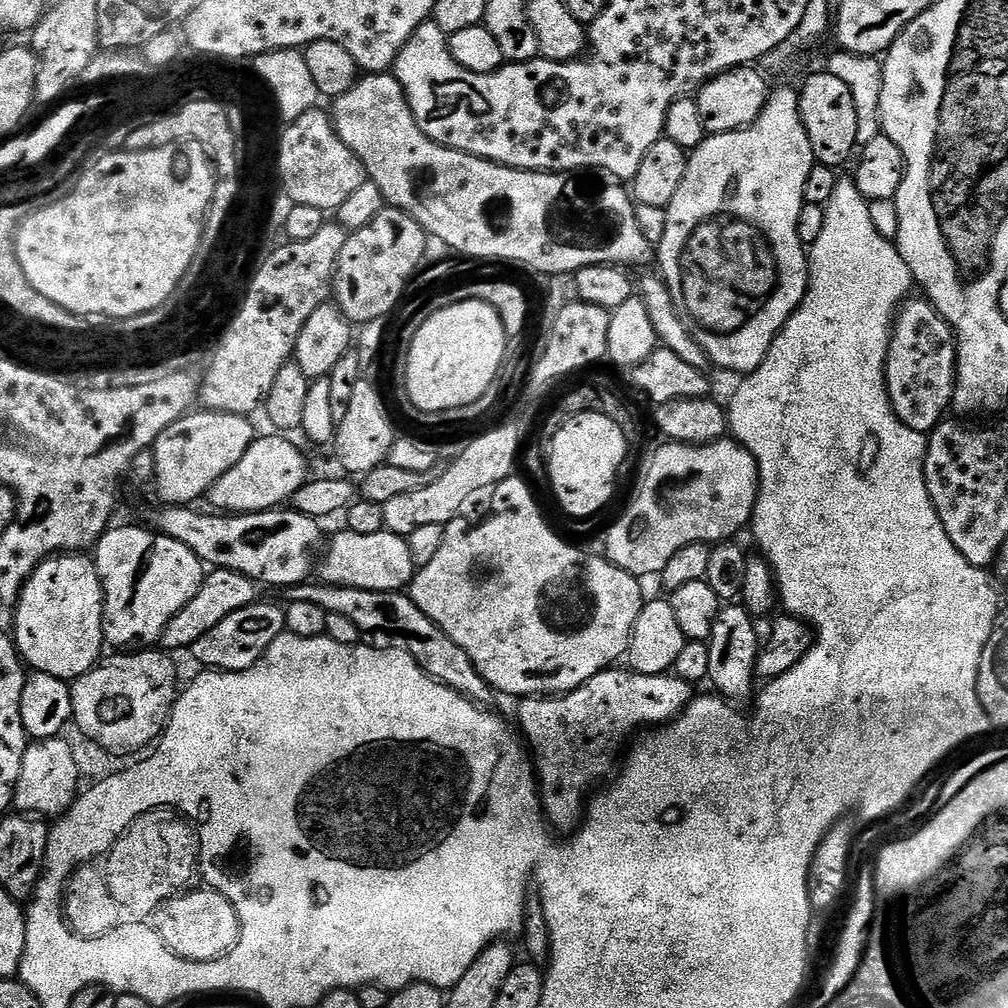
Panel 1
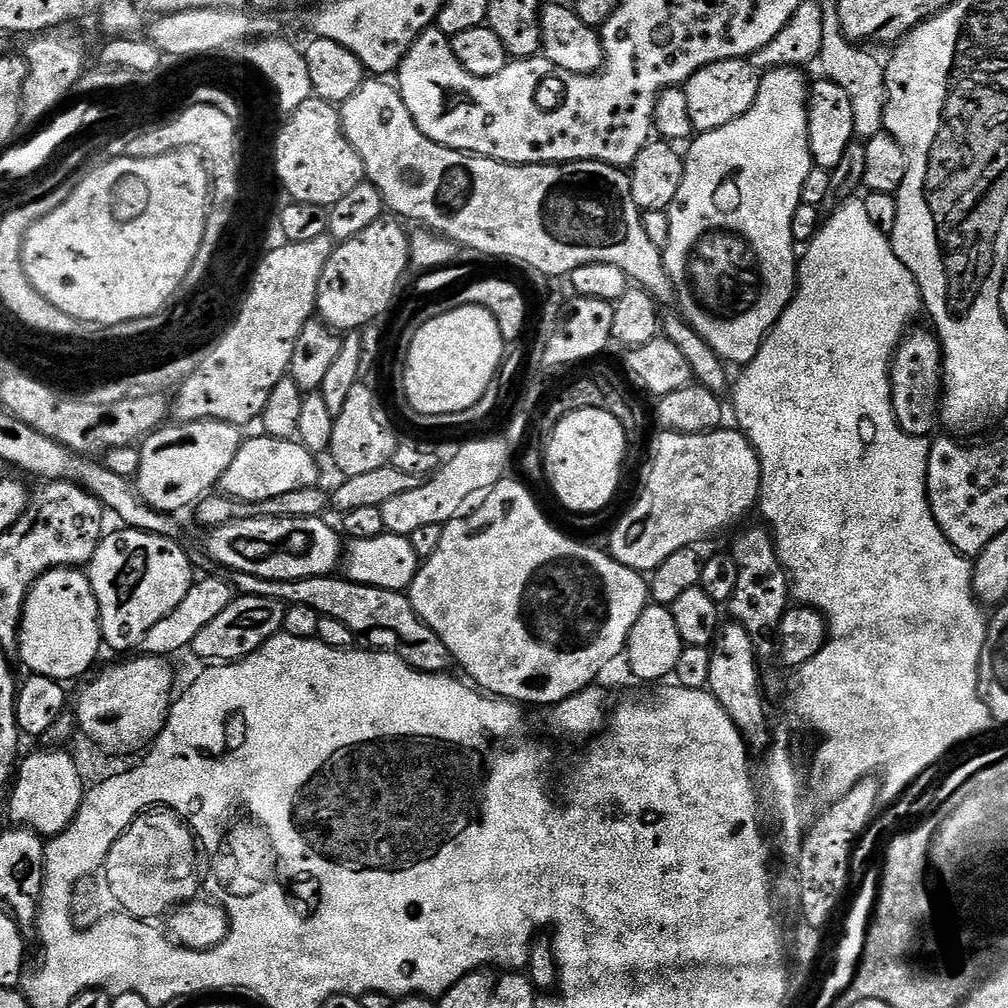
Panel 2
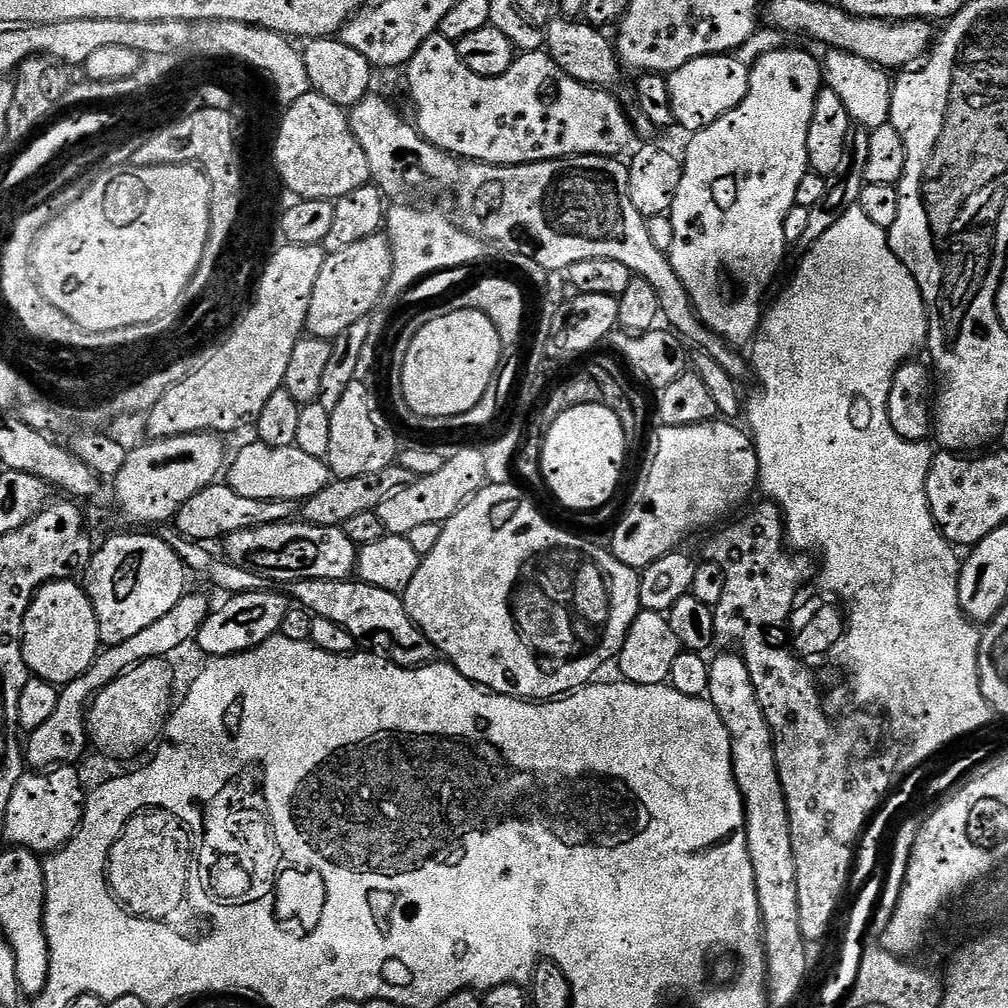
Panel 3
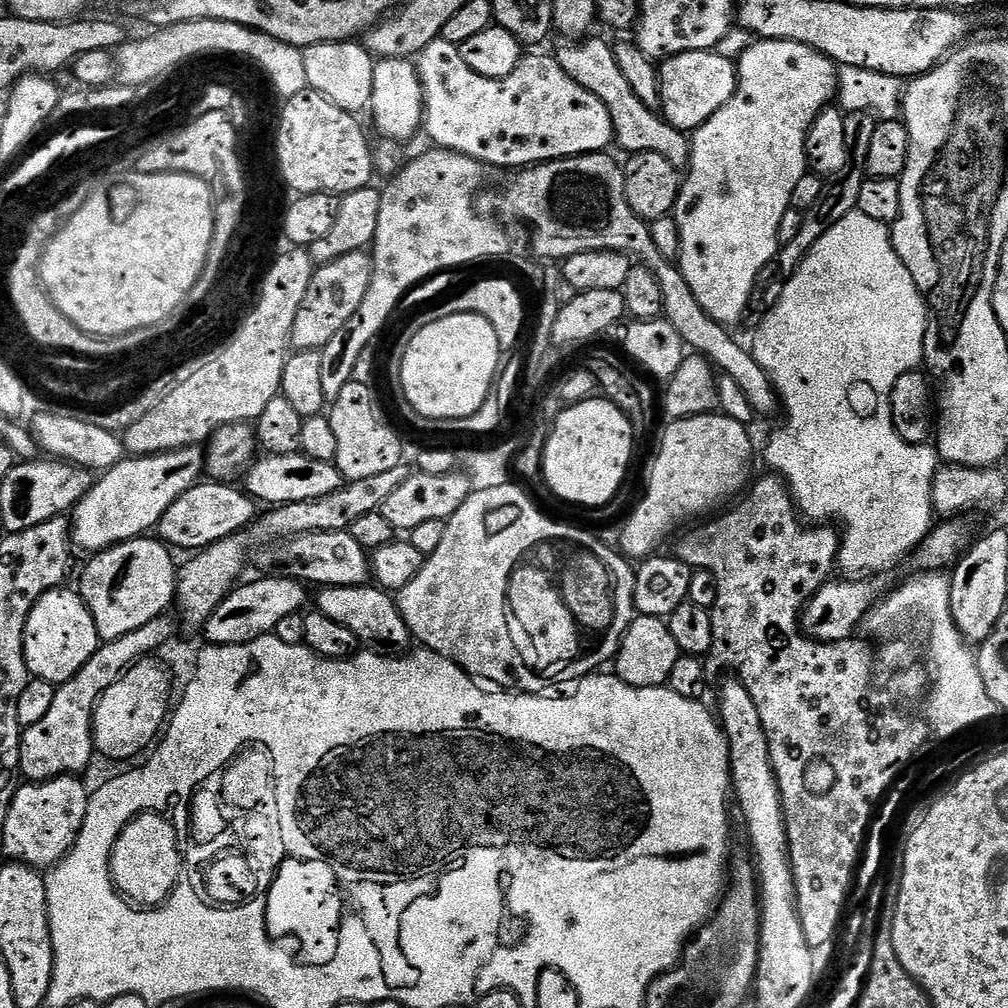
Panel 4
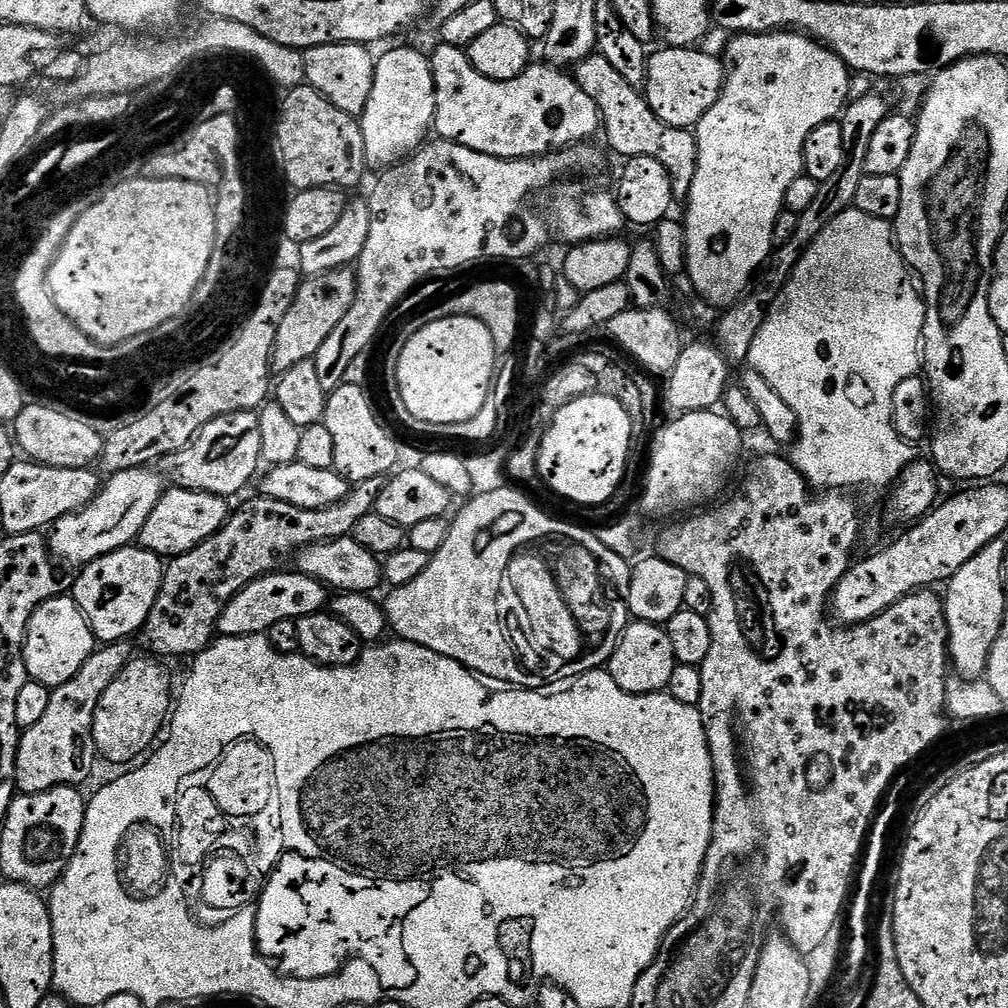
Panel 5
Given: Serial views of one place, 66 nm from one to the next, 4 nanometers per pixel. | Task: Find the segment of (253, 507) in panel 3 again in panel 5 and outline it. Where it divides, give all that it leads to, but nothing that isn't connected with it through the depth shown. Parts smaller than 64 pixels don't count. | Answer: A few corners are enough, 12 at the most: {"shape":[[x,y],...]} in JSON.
{"shape":[[169,487],[138,537],[161,558],[218,534],[230,515],[218,494]]}

